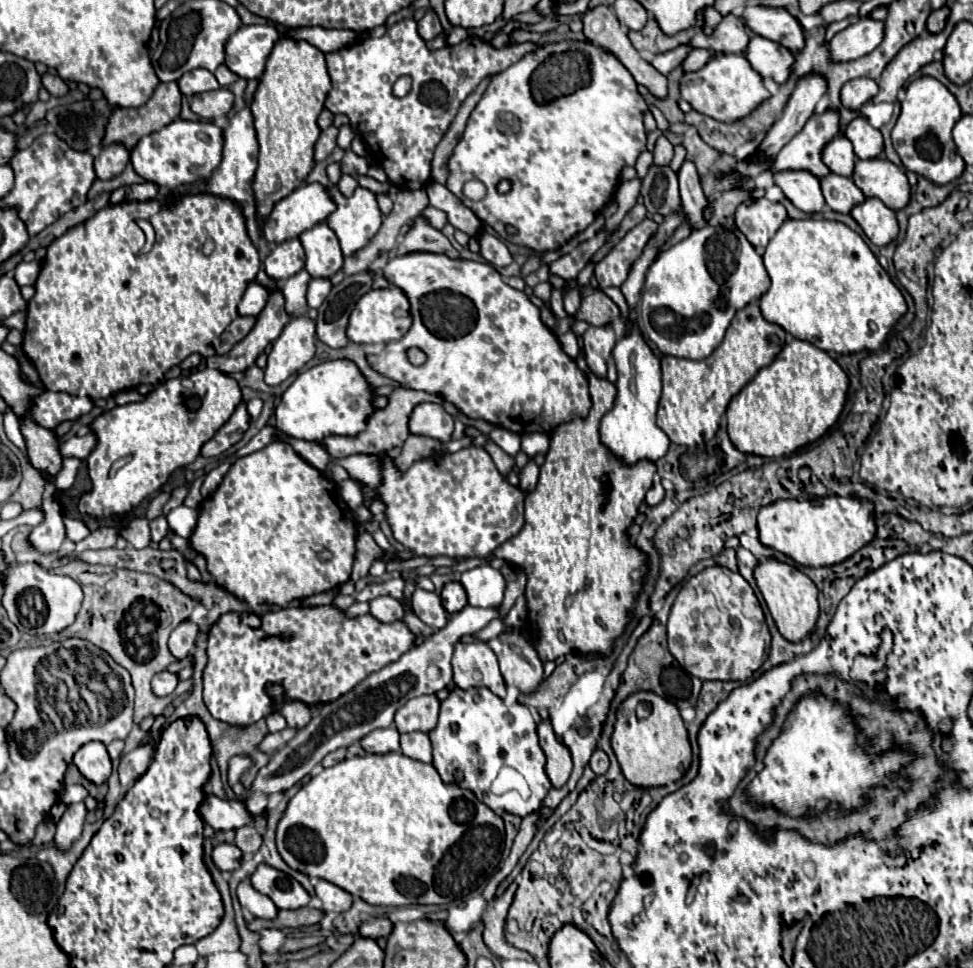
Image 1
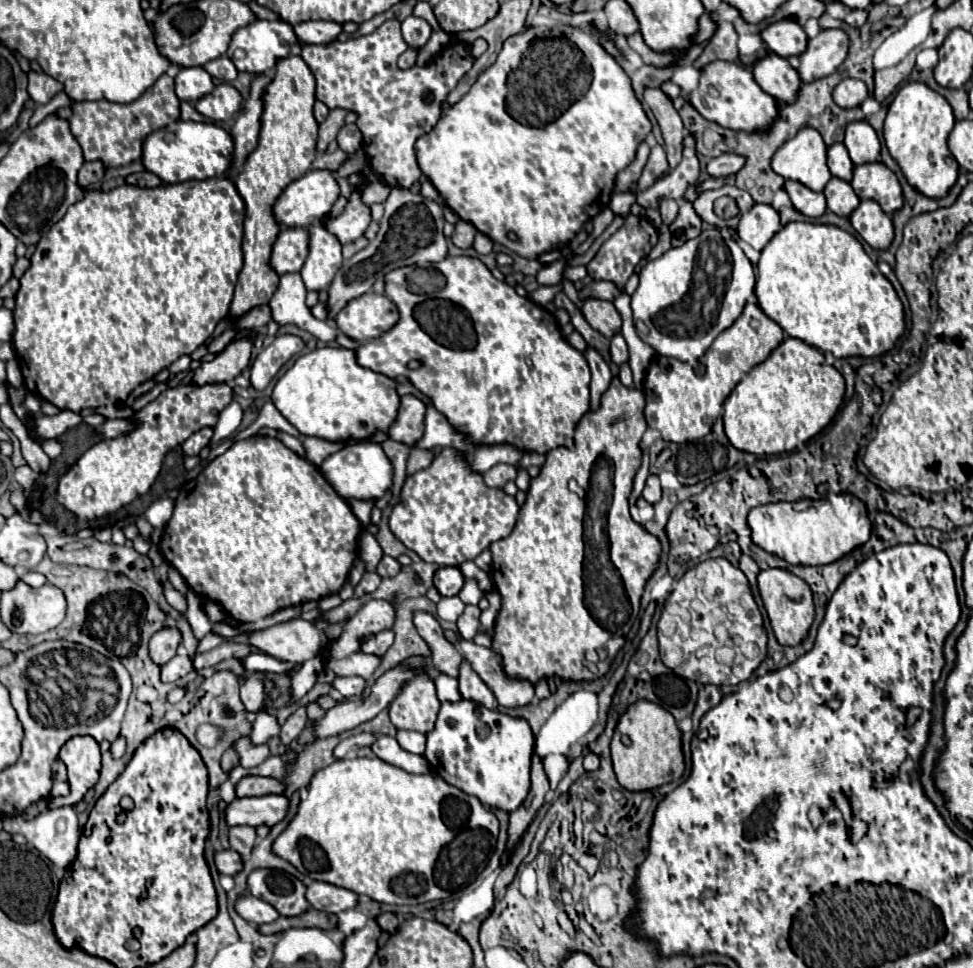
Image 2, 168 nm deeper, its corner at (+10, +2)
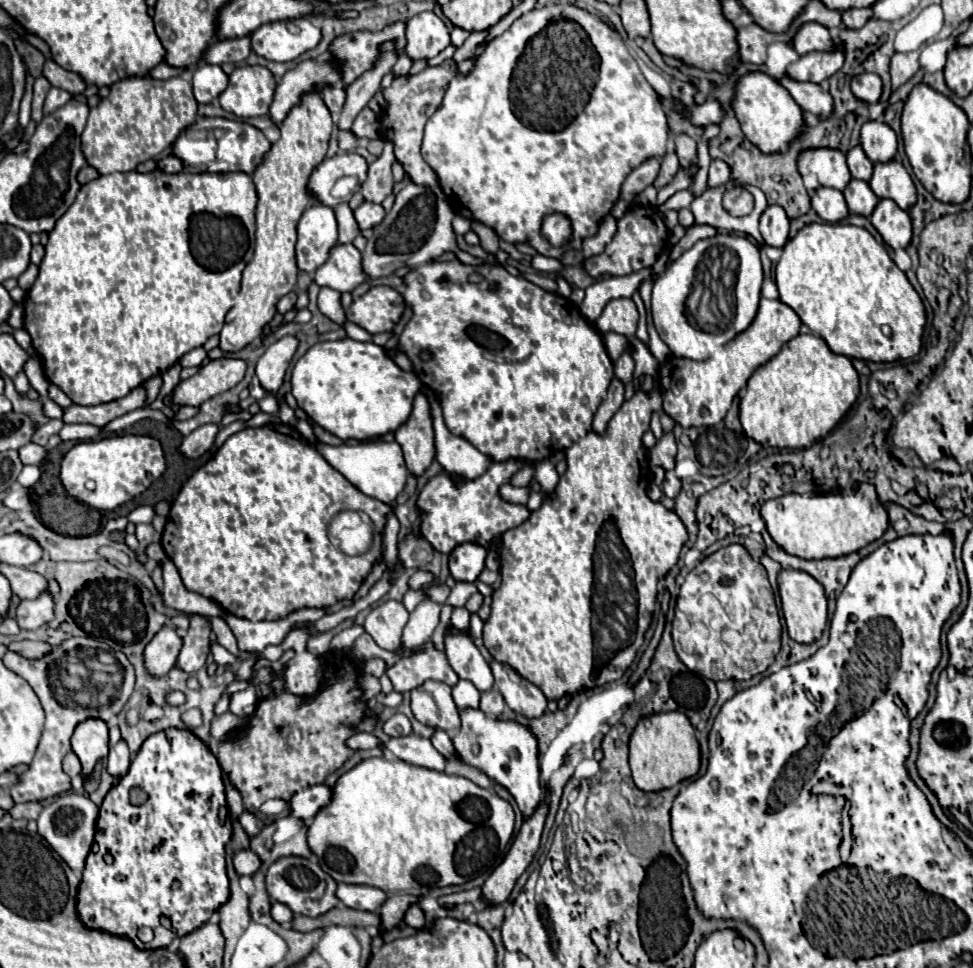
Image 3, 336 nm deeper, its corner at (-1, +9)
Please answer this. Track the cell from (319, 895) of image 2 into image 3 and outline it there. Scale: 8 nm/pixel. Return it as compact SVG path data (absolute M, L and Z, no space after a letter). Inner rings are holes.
M338 884L336 896L354 910L376 912L386 902L386 892L374 886L354 886L354 884Z

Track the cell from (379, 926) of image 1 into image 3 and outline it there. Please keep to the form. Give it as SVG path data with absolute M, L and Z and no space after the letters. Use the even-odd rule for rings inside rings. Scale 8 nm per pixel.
M412 906L412 908L408 908L408 912L406 912L406 916L404 916L404 922L408 924L408 926L412 926L412 928L424 928L424 912L420 910L420 906Z

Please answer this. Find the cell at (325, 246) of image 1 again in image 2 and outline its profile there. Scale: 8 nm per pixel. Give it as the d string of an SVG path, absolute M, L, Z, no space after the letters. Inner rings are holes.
M321 225L309 227L309 255L301 267L301 277L309 291L327 289L341 267L341 243Z

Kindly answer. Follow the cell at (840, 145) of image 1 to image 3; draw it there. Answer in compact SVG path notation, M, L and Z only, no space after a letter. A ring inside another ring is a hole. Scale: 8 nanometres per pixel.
M856 146L846 156L848 156L848 168L852 172L852 178L858 178L858 180L866 180L868 182L872 178L874 164L868 160L868 156L864 154L864 150L860 146Z

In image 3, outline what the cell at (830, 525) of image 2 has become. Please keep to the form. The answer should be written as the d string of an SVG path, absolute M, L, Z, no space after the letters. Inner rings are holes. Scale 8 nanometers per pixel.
M860 482L852 490L836 494L786 494L764 502L762 518L772 540L804 560L838 558L878 540L888 528L888 514L878 500L876 488Z

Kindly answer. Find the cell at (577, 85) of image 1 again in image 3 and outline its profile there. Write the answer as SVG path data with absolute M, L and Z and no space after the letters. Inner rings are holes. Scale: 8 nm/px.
M548 4L548 6L544 6L540 10L532 10L532 12L524 14L524 16L520 16L502 36L498 36L498 38L494 38L494 40L490 40L486 44L484 52L476 58L474 68L466 76L464 74L456 74L450 80L440 108L428 118L428 124L426 124L426 130L424 130L424 142L422 142L422 158L436 172L436 176L440 180L440 186L442 186L446 198L448 198L448 204L452 206L452 210L456 214L460 214L464 218L478 220L478 222L490 226L506 242L512 244L530 243L539 254L560 259L571 246L553 247L542 236L541 225L545 216L552 214L552 212L566 214L572 220L572 228L576 232L576 236L572 240L582 244L584 238L590 238L590 236L594 236L598 232L600 220L612 210L614 202L618 200L620 186L626 180L626 176L636 166L646 162L648 158L662 158L666 154L666 144L668 144L668 122L666 122L666 114L664 114L662 102L660 102L658 94L654 92L654 88L642 76L642 70L640 70L638 62L630 56L630 52L628 52L624 40L620 38L620 34L610 24L606 24L596 14L592 14L592 12L584 10L584 8L579 8L574 6L574 4Z

